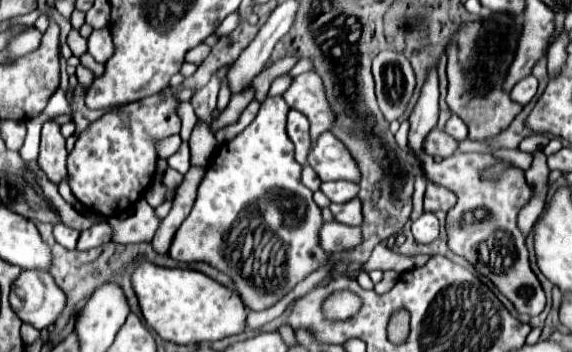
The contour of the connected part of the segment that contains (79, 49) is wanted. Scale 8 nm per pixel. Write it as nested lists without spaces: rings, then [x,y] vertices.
[[[70,30],[70,34],[68,34],[68,46],[70,46],[70,50],[72,50],[72,54],[74,56],[82,56],[88,48],[86,48],[86,40],[78,34],[78,30]]]

